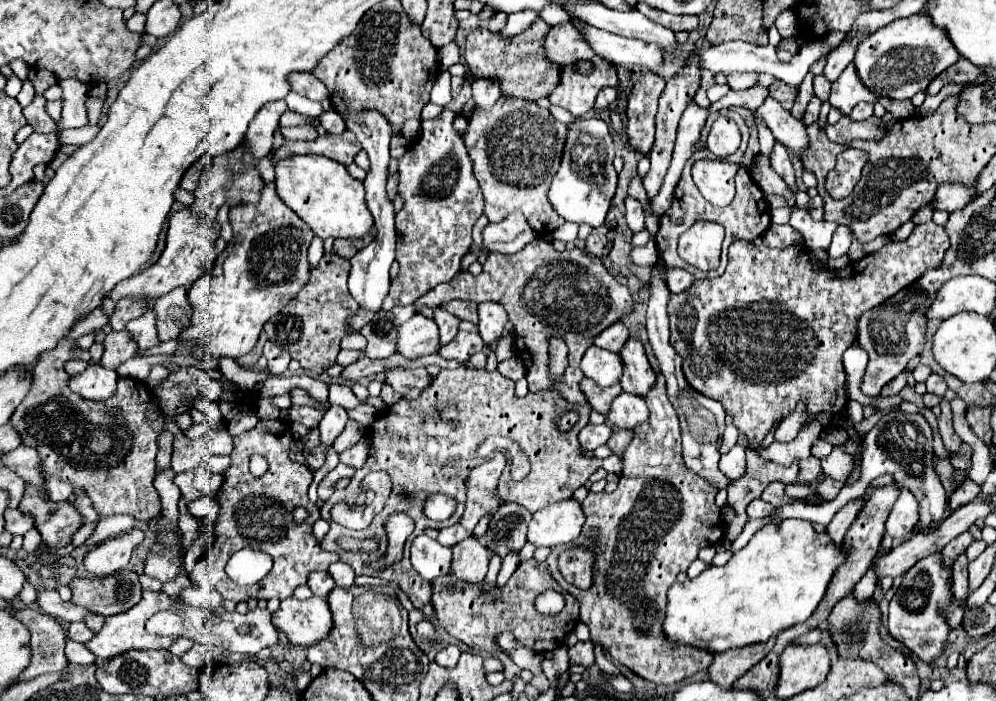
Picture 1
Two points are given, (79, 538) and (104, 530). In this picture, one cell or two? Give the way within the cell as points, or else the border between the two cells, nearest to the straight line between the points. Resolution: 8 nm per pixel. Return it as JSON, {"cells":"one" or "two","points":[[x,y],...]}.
{"cells":"two","points":[[85,545],[85,541],[87,541],[87,539],[91,537],[91,533],[95,531],[95,527],[97,527],[97,522]]}

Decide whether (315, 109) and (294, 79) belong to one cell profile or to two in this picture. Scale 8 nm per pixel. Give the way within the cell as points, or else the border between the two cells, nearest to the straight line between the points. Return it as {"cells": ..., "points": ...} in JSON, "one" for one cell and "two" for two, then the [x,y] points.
{"cells":"two","points":[[290,91],[299,93],[299,95],[305,96],[307,97],[307,99],[310,99],[311,101],[321,102]]}

